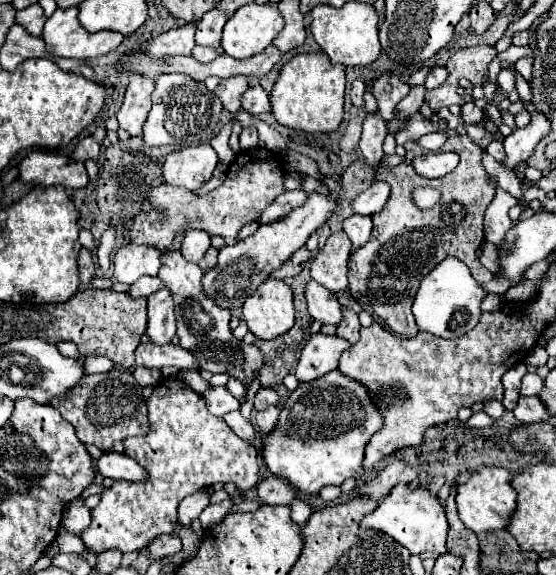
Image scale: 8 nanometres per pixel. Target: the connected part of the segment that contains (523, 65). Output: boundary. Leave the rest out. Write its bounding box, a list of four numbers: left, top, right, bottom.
[514,57,533,82]

